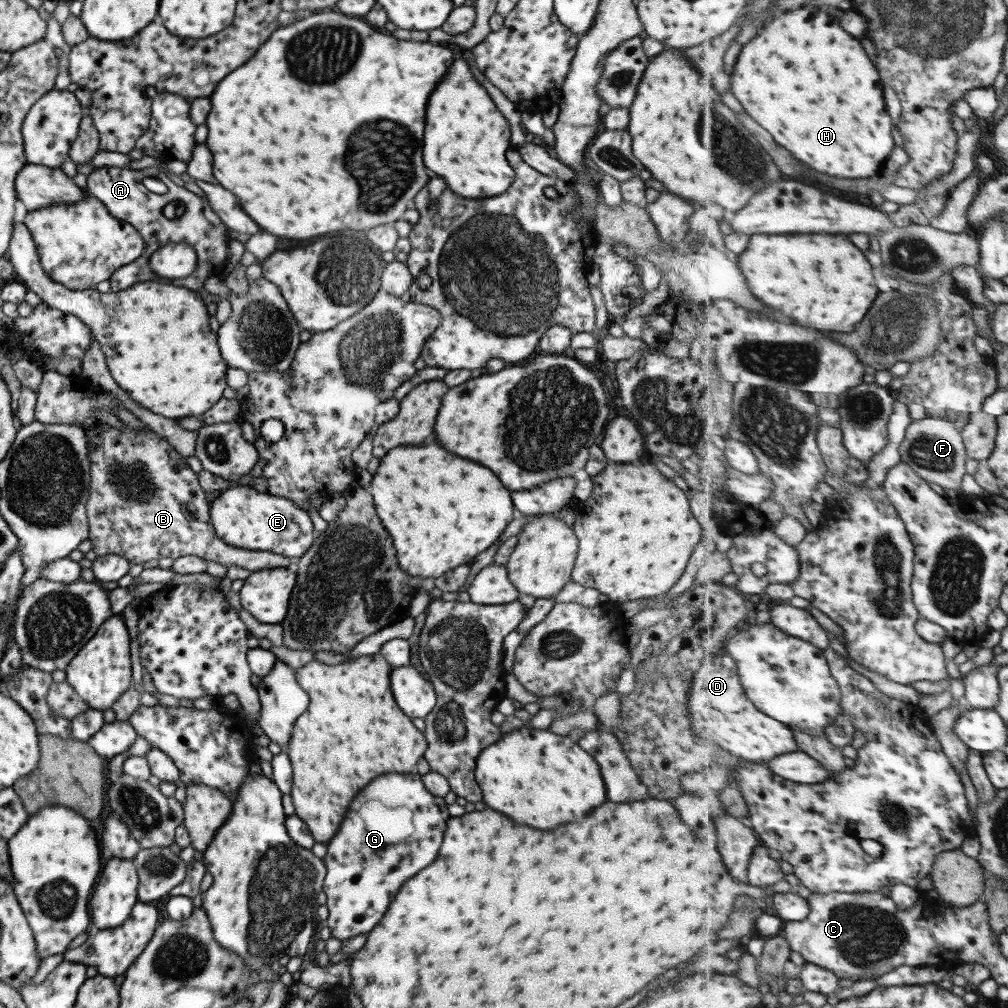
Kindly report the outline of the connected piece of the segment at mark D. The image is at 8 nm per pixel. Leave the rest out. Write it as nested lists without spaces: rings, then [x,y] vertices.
[[[730,654],[716,657],[713,662],[706,659],[691,675],[687,710],[691,726],[699,738],[713,738],[723,748],[729,748],[731,754],[751,762],[769,762],[781,754],[795,752],[795,748],[799,750],[795,742],[795,730],[788,724],[763,714],[747,698],[737,661]]]

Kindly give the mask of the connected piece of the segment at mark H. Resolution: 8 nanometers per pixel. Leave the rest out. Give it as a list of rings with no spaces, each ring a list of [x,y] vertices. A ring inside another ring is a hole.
[[[809,6],[785,12],[767,22],[759,36],[743,48],[733,76],[733,92],[747,112],[767,128],[781,146],[819,172],[839,178],[873,177],[882,170],[895,148],[893,126],[896,124],[887,111],[877,65],[867,56],[861,40],[843,30],[837,17],[826,11]]]

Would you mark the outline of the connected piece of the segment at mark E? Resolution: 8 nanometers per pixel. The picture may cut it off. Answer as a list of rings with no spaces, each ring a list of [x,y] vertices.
[[[235,485],[221,491],[209,505],[209,518],[214,533],[225,544],[279,554],[287,558],[300,557],[314,541],[315,532],[307,511],[291,500],[256,491],[251,485]]]

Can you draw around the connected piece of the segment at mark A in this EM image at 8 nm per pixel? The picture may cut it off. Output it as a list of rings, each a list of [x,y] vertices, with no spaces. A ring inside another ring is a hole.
[[[103,166],[94,169],[92,173],[86,175],[86,190],[89,194],[98,198],[108,210],[111,216],[117,220],[130,224],[140,234],[143,239],[143,252],[129,264],[124,264],[121,268],[117,268],[108,278],[110,290],[119,292],[124,288],[129,288],[132,284],[143,281],[165,282],[165,284],[179,284],[185,286],[189,290],[197,290],[201,286],[201,282],[208,276],[216,276],[219,278],[221,270],[223,270],[223,260],[225,258],[225,246],[229,239],[225,237],[226,226],[219,220],[219,217],[211,210],[208,200],[205,197],[199,197],[185,187],[175,185],[168,177],[163,174],[163,184],[167,187],[164,194],[154,194],[141,183],[146,176],[155,178],[159,174],[160,169],[156,167],[147,167],[144,169],[133,170],[131,168],[121,169],[117,167]],[[167,202],[181,202],[183,204],[183,212],[180,216],[173,219],[166,218],[161,213],[163,206]],[[171,242],[179,242],[188,244],[197,257],[197,262],[193,272],[183,278],[168,279],[155,274],[150,269],[149,257],[159,250],[162,246]]]

